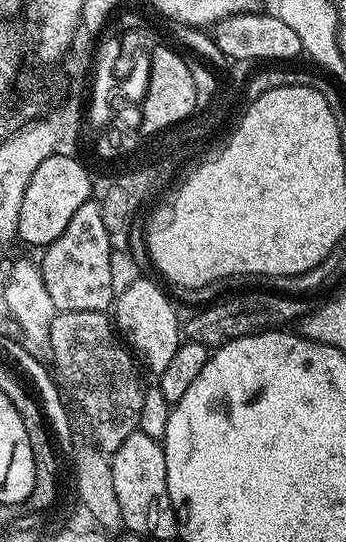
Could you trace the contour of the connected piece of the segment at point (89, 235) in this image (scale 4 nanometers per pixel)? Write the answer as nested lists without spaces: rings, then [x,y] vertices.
[[[91,198],[67,222],[67,230],[45,245],[40,253],[39,267],[43,274],[43,286],[51,294],[51,302],[57,312],[91,310],[108,313],[114,307],[115,295],[111,288],[110,261],[113,247],[107,238],[107,226],[103,226],[101,205]]]

